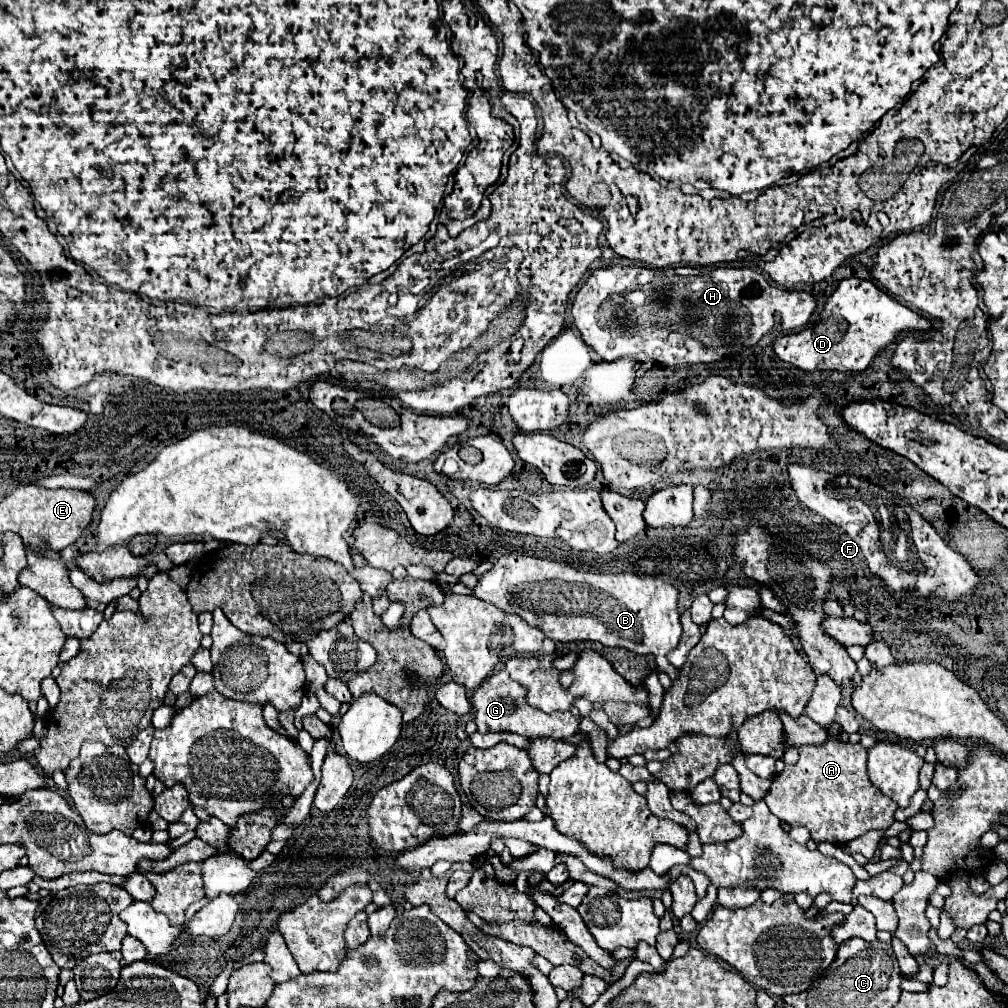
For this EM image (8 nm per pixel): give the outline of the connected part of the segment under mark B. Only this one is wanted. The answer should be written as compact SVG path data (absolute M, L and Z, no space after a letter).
M509 554L509 556L501 556L491 570L479 576L479 582L473 592L479 600L495 604L505 614L515 614L523 618L529 626L539 628L547 638L555 642L591 640L611 648L615 646L629 648L635 654L653 654L659 672L665 672L673 680L675 676L679 676L679 668L675 668L667 660L667 654L681 640L677 590L661 576L639 576L631 572L599 574L589 570L575 570L569 564L555 562L555 560L543 560L527 554Z

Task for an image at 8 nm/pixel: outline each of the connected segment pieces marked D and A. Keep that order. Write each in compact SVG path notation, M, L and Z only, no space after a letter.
M853 276L839 282L837 290L827 298L827 304L815 324L807 326L801 332L777 338L773 342L773 350L781 360L807 372L865 370L881 354L881 350L895 342L905 330L927 332L929 328L931 322L927 318L895 302L873 282Z
M837 736L827 738L823 744L801 746L799 760L785 766L785 770L773 778L765 802L779 820L809 828L811 840L815 842L845 846L869 830L885 832L895 822L897 804L871 784L865 752L861 744L843 742Z

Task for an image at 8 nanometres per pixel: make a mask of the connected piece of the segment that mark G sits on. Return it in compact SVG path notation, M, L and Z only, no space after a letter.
M497 672L489 676L471 696L471 704L475 708L475 724L479 732L515 732L525 738L553 738L553 740L563 740L569 738L577 732L581 716L573 716L571 712L553 712L545 714L543 710L531 708L523 704L523 688L507 676L507 672Z

